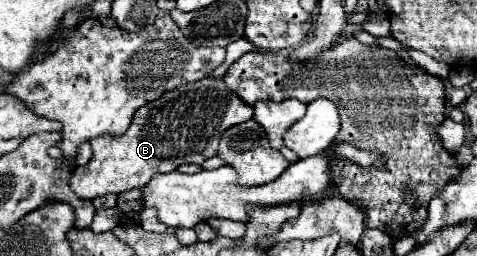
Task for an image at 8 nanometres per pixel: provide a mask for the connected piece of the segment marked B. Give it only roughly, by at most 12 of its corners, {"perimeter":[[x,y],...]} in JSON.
{"perimeter":[[222,79],[166,91],[94,137],[70,189],[144,187],[204,163],[254,115]]}

